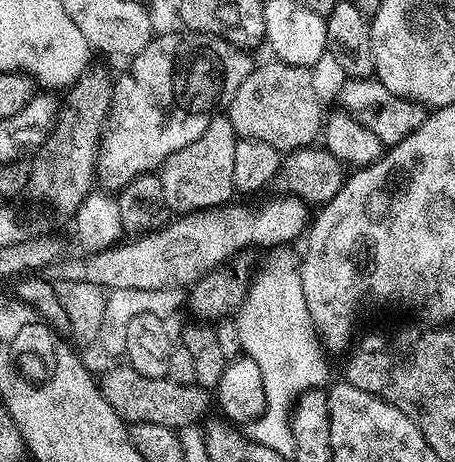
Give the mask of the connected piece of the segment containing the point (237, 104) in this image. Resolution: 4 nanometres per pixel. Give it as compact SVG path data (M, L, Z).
M268 59L264 65L256 64L249 75L245 75L245 83L237 87L225 116L233 123L236 138L261 139L261 143L269 143L269 147L277 147L280 151L306 149L320 140L325 120L325 109L319 106L319 93L315 90L315 77L306 65L290 65L284 61Z

